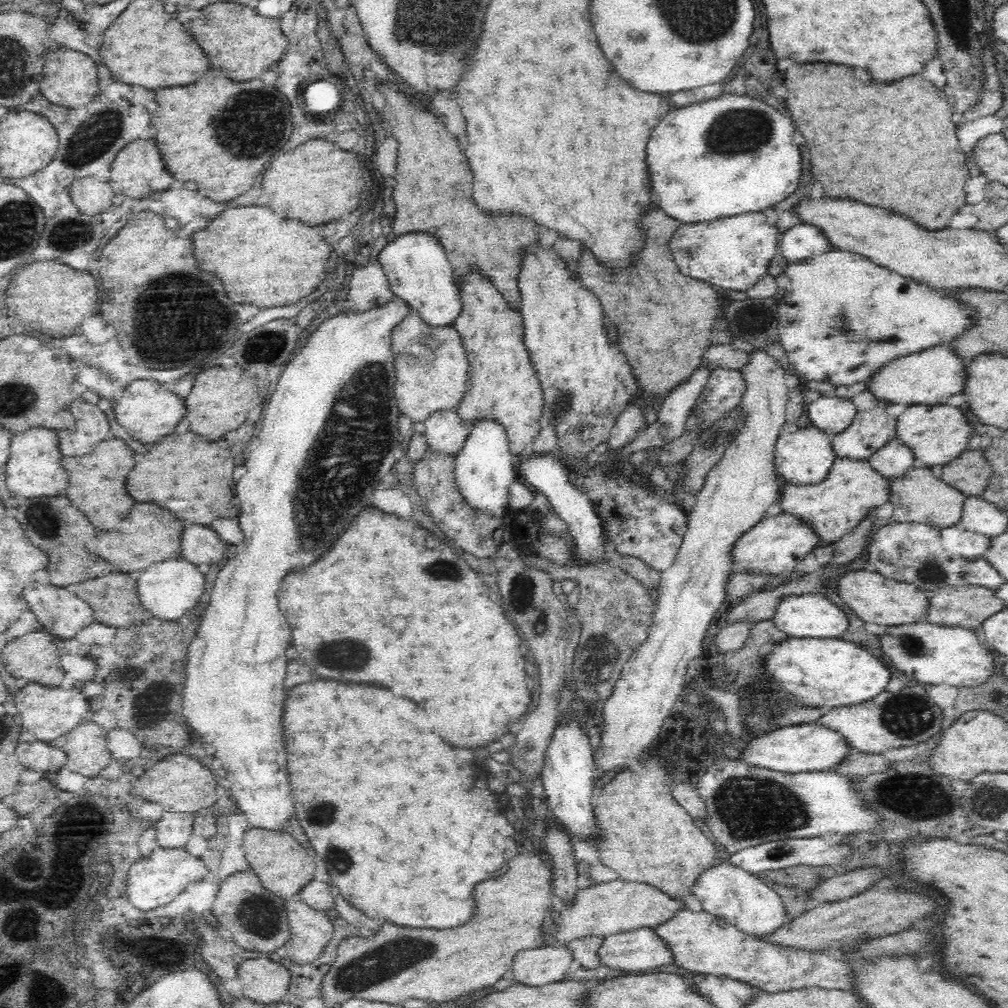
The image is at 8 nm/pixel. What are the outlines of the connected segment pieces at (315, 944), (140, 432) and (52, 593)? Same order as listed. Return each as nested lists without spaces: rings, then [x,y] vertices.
[[[299,900],[287,904],[291,933],[286,952],[296,964],[310,964],[320,957],[333,936],[333,925],[326,911],[318,911]]]
[[[133,380],[128,384],[123,396],[115,401],[115,425],[123,427],[138,442],[158,442],[162,436],[174,432],[178,422],[186,416],[186,404],[176,394],[164,390],[162,384],[151,380]]]
[[[32,582],[24,590],[24,598],[28,602],[32,612],[35,613],[40,624],[45,626],[54,638],[74,638],[82,628],[94,622],[94,610],[80,600],[78,596],[70,594],[66,588],[56,588],[56,586],[44,586],[38,582]]]

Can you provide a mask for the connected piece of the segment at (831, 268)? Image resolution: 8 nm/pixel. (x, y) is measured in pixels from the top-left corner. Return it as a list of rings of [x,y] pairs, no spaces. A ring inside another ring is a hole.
[[[832,250],[824,254],[813,256],[811,259],[804,259],[800,263],[790,263],[781,275],[776,277],[778,290],[778,330],[782,346],[788,355],[788,364],[796,370],[796,374],[809,383],[813,381],[830,382],[835,386],[850,386],[856,382],[868,382],[871,376],[885,367],[894,358],[913,355],[917,352],[925,351],[930,347],[946,344],[967,334],[970,327],[979,319],[976,309],[965,302],[962,302],[949,291],[931,288],[924,282],[916,282],[915,278],[902,276],[901,273],[894,272],[889,268],[884,268],[879,264],[874,264],[865,256],[848,251]]]

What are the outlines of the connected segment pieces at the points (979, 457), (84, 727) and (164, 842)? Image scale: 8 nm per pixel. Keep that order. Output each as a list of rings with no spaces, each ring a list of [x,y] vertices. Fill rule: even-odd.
[[[966,449],[953,463],[943,466],[940,478],[968,497],[980,496],[993,477],[994,467],[985,456],[986,449]]]
[[[94,721],[86,722],[86,724],[82,722],[74,730],[50,741],[49,745],[61,748],[67,754],[66,768],[69,768],[72,772],[93,777],[104,770],[112,761],[111,752],[107,747],[106,732],[105,728]]]
[[[163,811],[157,828],[157,843],[164,848],[182,848],[192,836],[192,812]]]

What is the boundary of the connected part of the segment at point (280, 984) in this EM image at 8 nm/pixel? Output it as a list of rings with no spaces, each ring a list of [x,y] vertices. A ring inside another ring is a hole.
[[[266,956],[242,960],[235,978],[241,983],[246,998],[262,1004],[284,1000],[291,981],[290,971]]]

